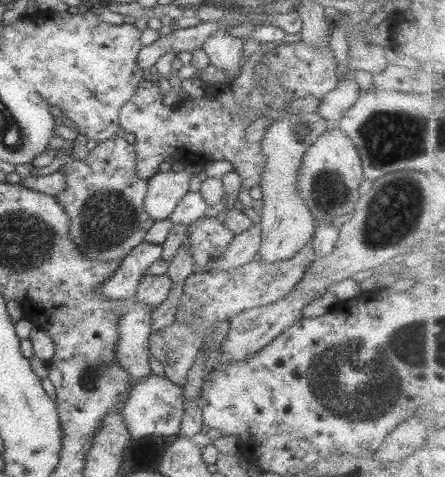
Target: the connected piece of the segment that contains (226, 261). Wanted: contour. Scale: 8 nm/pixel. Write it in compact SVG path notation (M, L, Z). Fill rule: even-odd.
M252 225L247 230L234 235L225 252L221 254L221 258L207 270L227 270L251 262L260 245L260 231L258 225Z

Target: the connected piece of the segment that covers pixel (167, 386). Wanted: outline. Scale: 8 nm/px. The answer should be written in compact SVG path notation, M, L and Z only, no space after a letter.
M151 372L131 385L120 414L131 440L149 435L167 437L179 433L181 416L183 416L182 404L182 388L169 381L165 375L157 376Z

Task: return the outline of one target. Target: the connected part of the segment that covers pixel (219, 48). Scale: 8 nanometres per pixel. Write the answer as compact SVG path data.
M219 27L201 45L201 49L209 58L210 65L216 71L225 72L229 83L239 76L239 69L243 64L241 53L244 41L229 35L227 28Z

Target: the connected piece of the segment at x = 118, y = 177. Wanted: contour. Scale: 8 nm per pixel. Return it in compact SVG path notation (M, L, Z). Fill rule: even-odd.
M113 135L97 142L83 159L73 159L58 168L65 176L65 187L56 202L69 216L69 238L91 260L115 262L145 238L154 220L143 208L147 183L135 173L135 149L123 137Z

